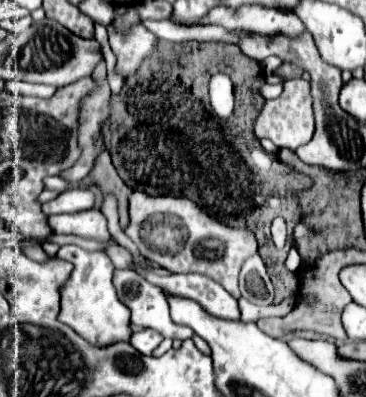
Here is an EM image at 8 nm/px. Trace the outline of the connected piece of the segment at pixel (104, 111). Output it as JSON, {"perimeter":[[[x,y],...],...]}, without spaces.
{"perimeter":[[[104,60],[98,62],[90,78],[94,78],[96,82],[102,82],[102,86],[98,86],[94,94],[88,94],[86,102],[82,104],[82,126],[80,126],[80,138],[78,138],[78,148],[82,150],[82,156],[70,170],[64,170],[62,174],[58,174],[66,182],[78,182],[92,170],[96,156],[98,156],[98,142],[94,138],[100,132],[102,122],[108,120],[110,88],[106,82],[106,62]]]}

